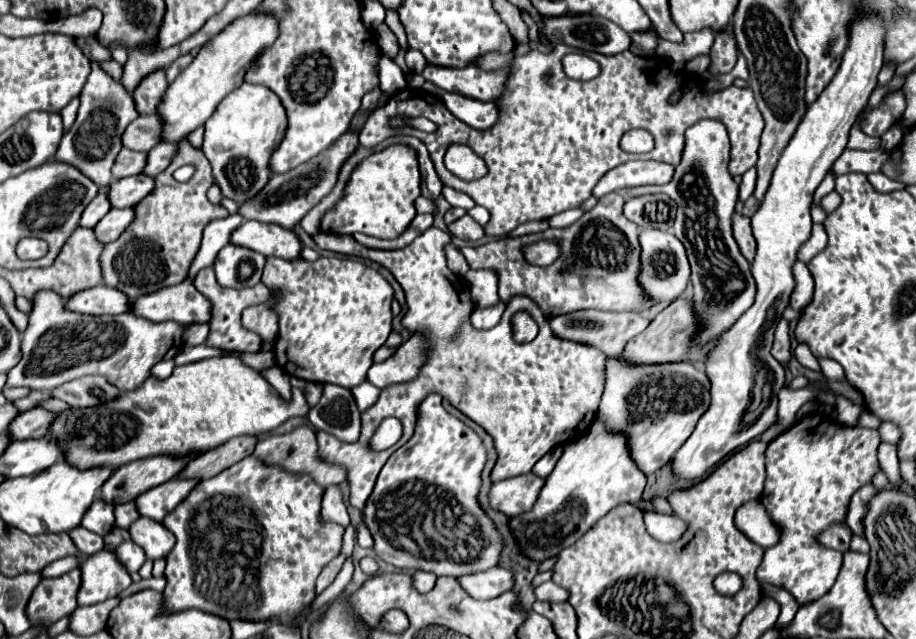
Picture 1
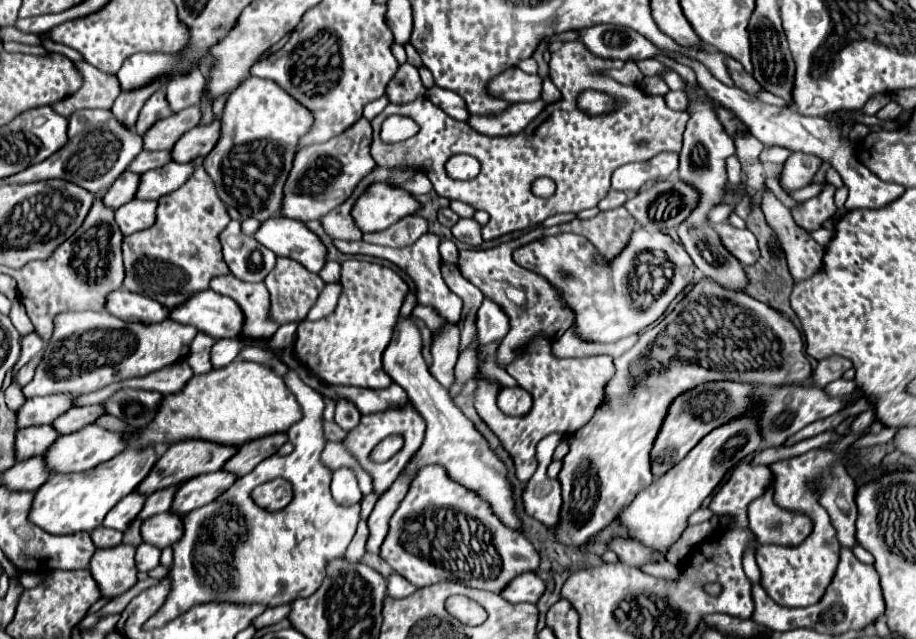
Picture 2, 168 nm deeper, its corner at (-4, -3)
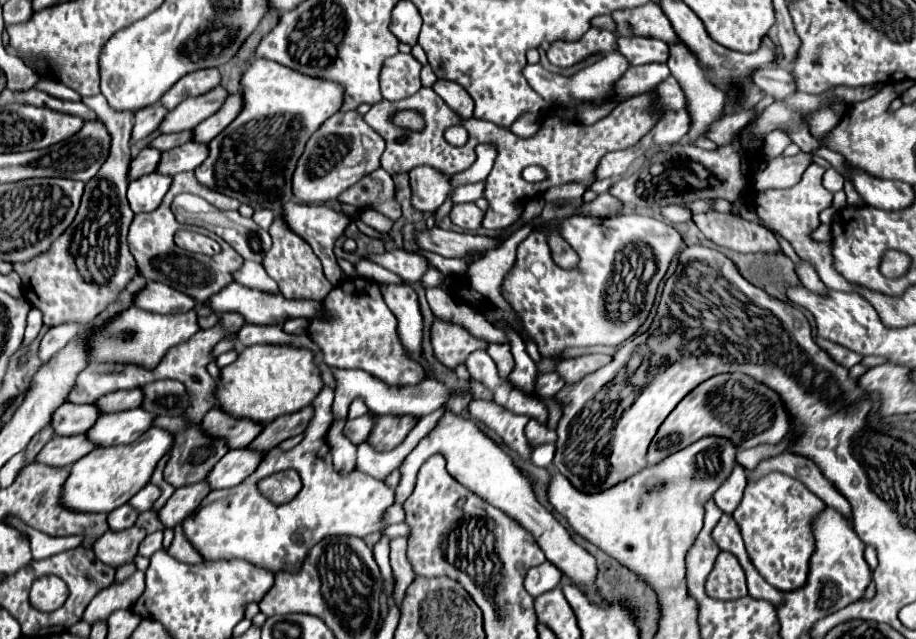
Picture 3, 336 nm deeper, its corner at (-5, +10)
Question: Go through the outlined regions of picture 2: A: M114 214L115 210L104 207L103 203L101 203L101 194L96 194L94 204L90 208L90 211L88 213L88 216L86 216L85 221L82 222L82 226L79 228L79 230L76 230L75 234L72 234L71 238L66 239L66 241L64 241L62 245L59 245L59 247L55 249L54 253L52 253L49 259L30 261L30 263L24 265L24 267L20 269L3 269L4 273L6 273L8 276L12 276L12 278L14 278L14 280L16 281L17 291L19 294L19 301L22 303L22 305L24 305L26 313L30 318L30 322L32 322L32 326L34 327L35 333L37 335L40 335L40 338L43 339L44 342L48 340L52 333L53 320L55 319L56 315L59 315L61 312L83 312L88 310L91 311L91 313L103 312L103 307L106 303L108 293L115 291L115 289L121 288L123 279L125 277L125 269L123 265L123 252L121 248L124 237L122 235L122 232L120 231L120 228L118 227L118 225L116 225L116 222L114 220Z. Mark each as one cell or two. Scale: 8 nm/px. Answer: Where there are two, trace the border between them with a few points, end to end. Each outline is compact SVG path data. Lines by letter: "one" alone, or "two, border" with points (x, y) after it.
A: one

